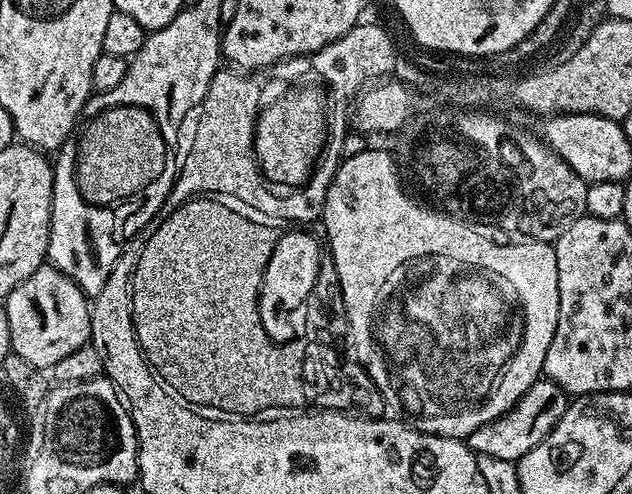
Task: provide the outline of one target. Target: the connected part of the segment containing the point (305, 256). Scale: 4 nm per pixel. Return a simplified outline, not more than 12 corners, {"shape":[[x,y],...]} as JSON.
{"shape":[[283,232],[264,269],[259,313],[286,342],[311,300],[321,242]]}

